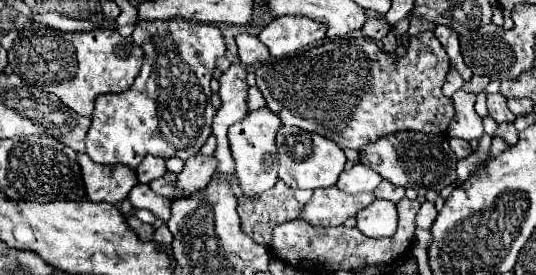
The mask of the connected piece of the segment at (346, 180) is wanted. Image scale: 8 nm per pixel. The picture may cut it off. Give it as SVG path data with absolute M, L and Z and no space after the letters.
M355 165L349 171L343 171L339 175L337 187L347 195L357 195L357 193L373 191L379 183L381 183L379 173L375 173L373 169L369 169L365 165Z

